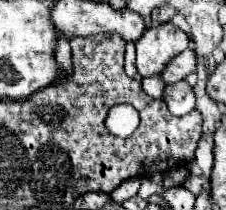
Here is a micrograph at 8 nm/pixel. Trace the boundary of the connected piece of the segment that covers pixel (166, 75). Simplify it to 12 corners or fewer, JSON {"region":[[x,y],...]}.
{"region":[[186,49],[174,57],[162,79],[176,83],[196,73],[196,53]]}

